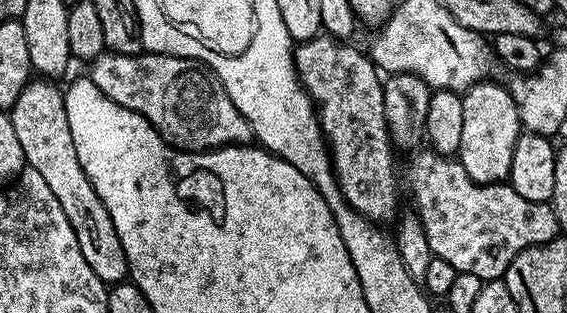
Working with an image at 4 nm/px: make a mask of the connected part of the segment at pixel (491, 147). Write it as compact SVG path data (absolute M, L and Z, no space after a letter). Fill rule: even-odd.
M491 79L478 81L462 94L461 147L457 160L465 167L469 179L478 185L498 185L510 178L513 147L521 132L517 103L506 84L494 85L493 82Z

